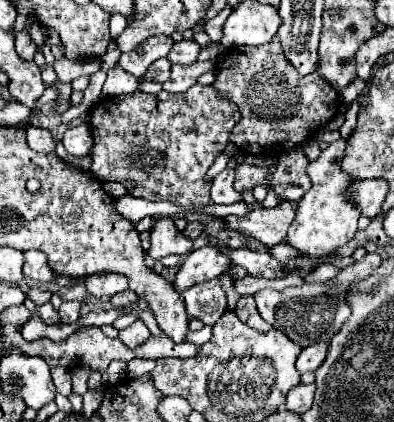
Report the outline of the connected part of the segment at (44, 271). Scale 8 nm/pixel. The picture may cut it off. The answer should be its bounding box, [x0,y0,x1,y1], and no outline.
[23,251,55,283]

